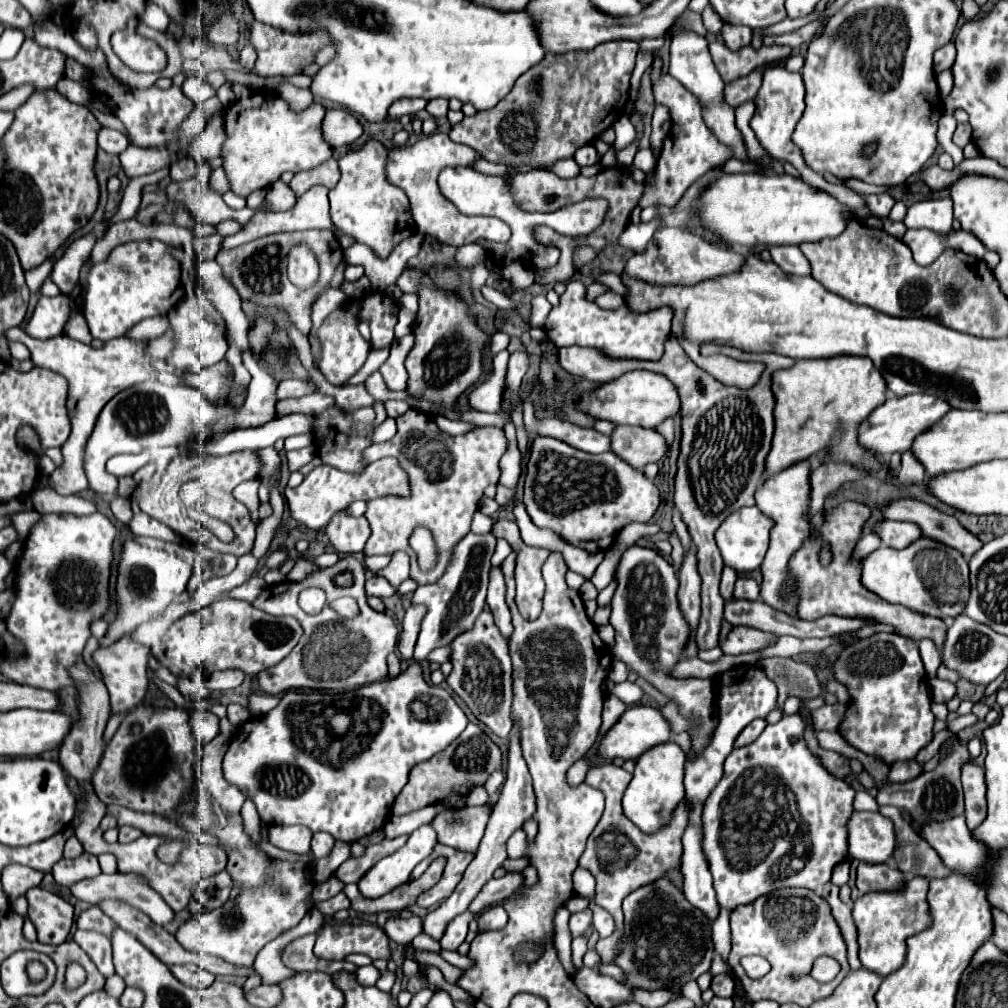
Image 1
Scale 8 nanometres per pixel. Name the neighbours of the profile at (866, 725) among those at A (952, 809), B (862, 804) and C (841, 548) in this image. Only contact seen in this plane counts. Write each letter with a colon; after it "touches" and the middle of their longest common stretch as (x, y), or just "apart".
A: touches (861, 751)
B: apart
C: touches (905, 636)

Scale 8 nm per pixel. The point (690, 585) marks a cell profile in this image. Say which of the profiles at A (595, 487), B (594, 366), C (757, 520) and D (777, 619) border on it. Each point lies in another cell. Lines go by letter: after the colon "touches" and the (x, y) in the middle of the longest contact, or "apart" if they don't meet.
A: apart
B: touches (700, 587)
C: apart
D: apart

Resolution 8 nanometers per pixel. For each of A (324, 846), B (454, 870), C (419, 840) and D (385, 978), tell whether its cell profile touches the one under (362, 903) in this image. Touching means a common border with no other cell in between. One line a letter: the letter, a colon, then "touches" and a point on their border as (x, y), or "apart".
A: apart
B: touches (439, 878)
C: touches (380, 895)
D: apart

